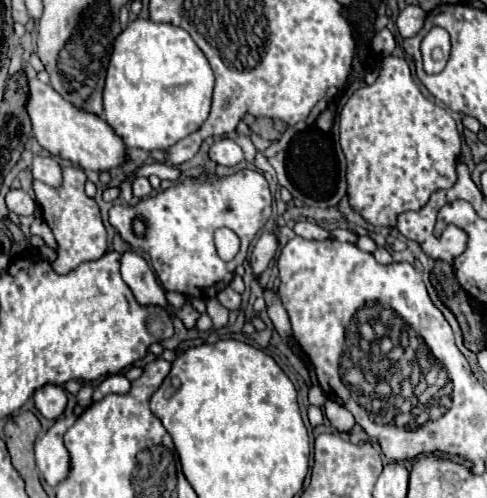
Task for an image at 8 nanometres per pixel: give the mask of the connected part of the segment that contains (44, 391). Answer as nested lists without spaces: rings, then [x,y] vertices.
[[[47,384],[33,394],[33,402],[47,420],[57,420],[67,406],[67,396],[61,386]]]

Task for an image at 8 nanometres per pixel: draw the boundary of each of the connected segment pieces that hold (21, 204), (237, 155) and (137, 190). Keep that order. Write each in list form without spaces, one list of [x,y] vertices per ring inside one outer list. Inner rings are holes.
[[[9,190],[5,196],[5,204],[11,212],[15,212],[17,216],[29,216],[35,212],[35,200],[29,198],[27,192],[19,190]]]
[[[223,138],[209,148],[209,158],[219,166],[235,166],[243,160],[243,150],[233,140]]]
[[[137,178],[137,180],[133,182],[133,196],[135,196],[135,198],[145,198],[145,196],[149,196],[151,192],[153,192],[153,188],[151,188],[151,184],[149,184],[147,178]]]

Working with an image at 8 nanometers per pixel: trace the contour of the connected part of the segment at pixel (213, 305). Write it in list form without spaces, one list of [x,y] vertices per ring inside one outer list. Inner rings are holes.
[[[216,297],[207,299],[206,313],[211,316],[215,328],[223,328],[223,326],[227,326],[227,322],[229,322],[229,310],[223,307]]]

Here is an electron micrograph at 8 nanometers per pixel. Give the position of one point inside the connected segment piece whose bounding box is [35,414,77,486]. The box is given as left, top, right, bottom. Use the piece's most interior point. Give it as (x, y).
(53, 460)

